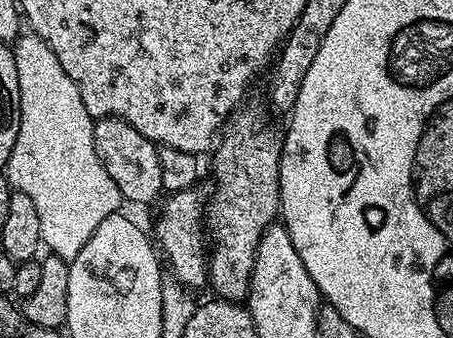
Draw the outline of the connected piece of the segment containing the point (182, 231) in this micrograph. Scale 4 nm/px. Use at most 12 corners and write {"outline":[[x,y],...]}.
{"outline":[[204,191],[171,194],[155,222],[174,281],[206,287]]}

